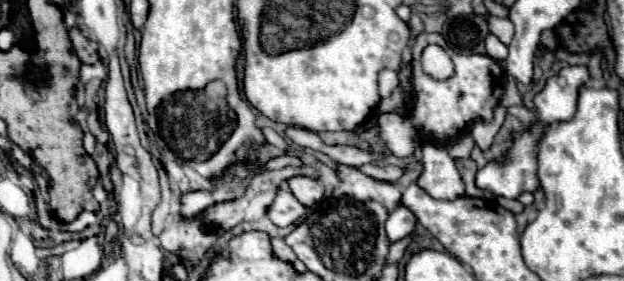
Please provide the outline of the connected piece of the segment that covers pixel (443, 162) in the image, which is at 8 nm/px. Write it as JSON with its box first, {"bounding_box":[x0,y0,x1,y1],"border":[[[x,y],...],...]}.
{"bounding_box":[417,142,465,200],"border":[[[427,142],[423,148],[423,172],[417,184],[435,200],[455,200],[465,194],[463,180],[445,148]]]}

